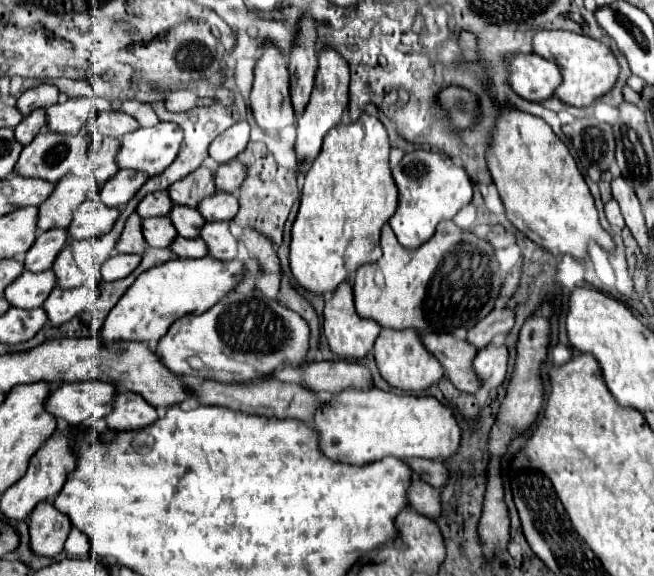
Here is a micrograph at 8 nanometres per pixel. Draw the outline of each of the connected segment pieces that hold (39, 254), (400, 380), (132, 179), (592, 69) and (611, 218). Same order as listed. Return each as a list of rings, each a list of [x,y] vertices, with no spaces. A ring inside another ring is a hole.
[[[51,229],[51,231],[41,233],[37,237],[35,245],[31,247],[31,251],[27,251],[27,255],[25,255],[27,269],[33,273],[51,269],[59,251],[65,247],[67,237],[69,237],[67,229]]]
[[[381,329],[381,335],[375,341],[373,347],[373,355],[379,367],[381,377],[403,391],[423,391],[435,383],[439,383],[439,379],[443,377],[443,367],[441,363],[423,347],[421,335],[417,333],[417,329]]]
[[[121,169],[117,175],[113,175],[101,189],[101,201],[111,207],[123,207],[127,201],[143,187],[143,183],[149,179],[147,173],[135,171],[135,169]]]
[[[539,31],[533,39],[533,51],[559,65],[563,83],[555,91],[555,97],[559,97],[563,103],[573,105],[573,107],[589,107],[595,99],[607,95],[615,87],[619,73],[621,73],[621,65],[615,59],[609,45],[591,37],[577,35],[577,33]]]
[[[615,199],[605,205],[605,215],[607,215],[607,221],[611,223],[611,227],[615,227],[615,229],[623,229],[625,227],[621,211],[619,211],[619,205],[617,205]]]

